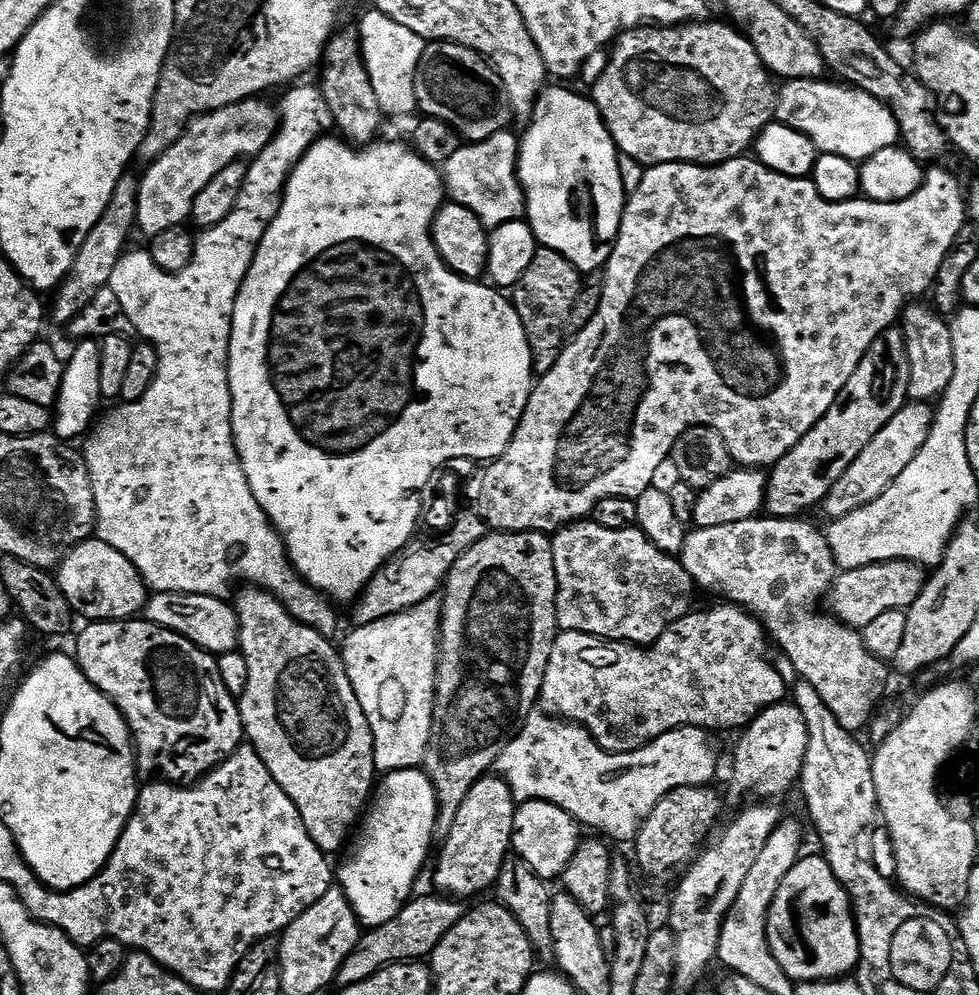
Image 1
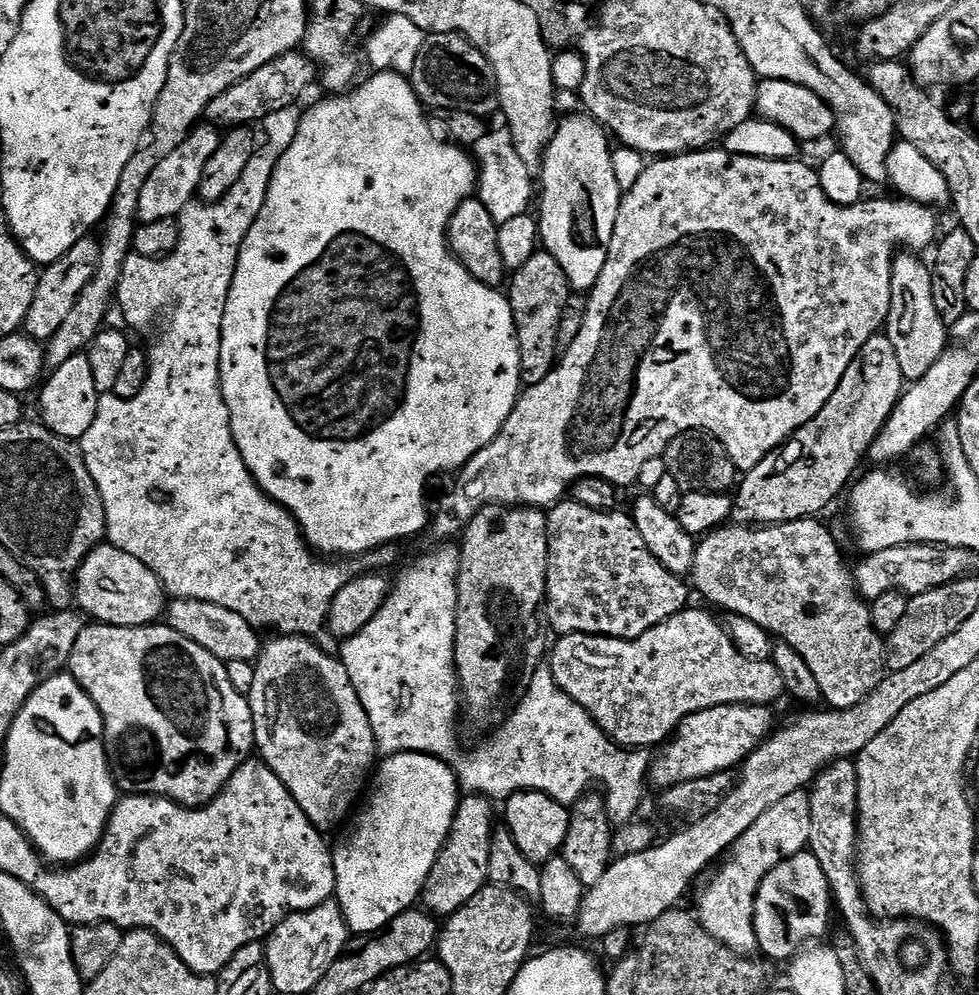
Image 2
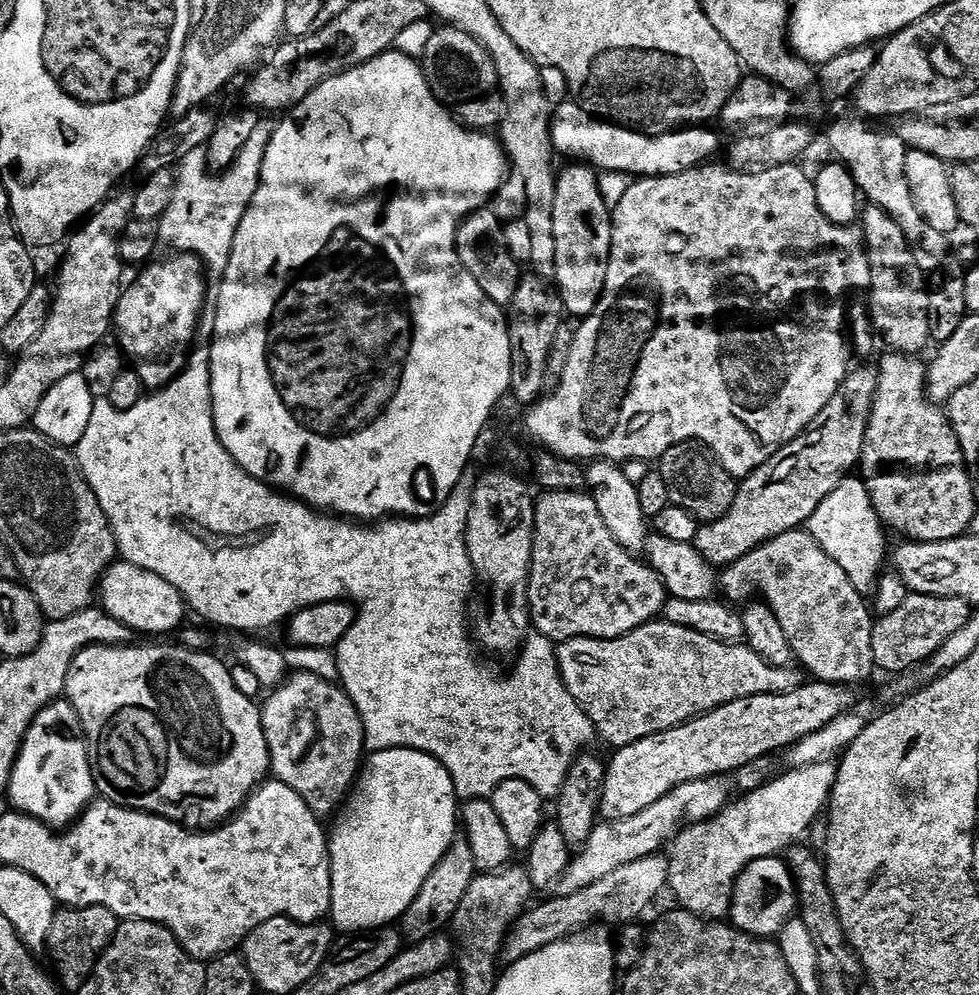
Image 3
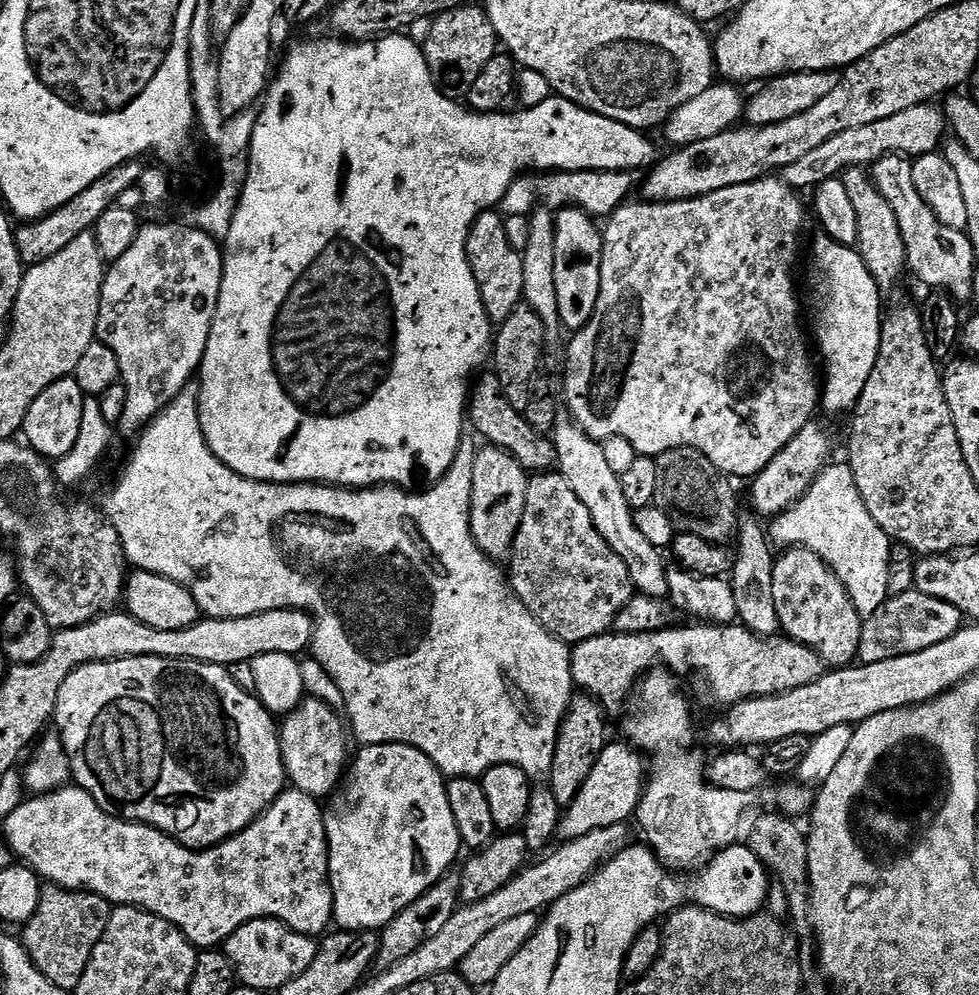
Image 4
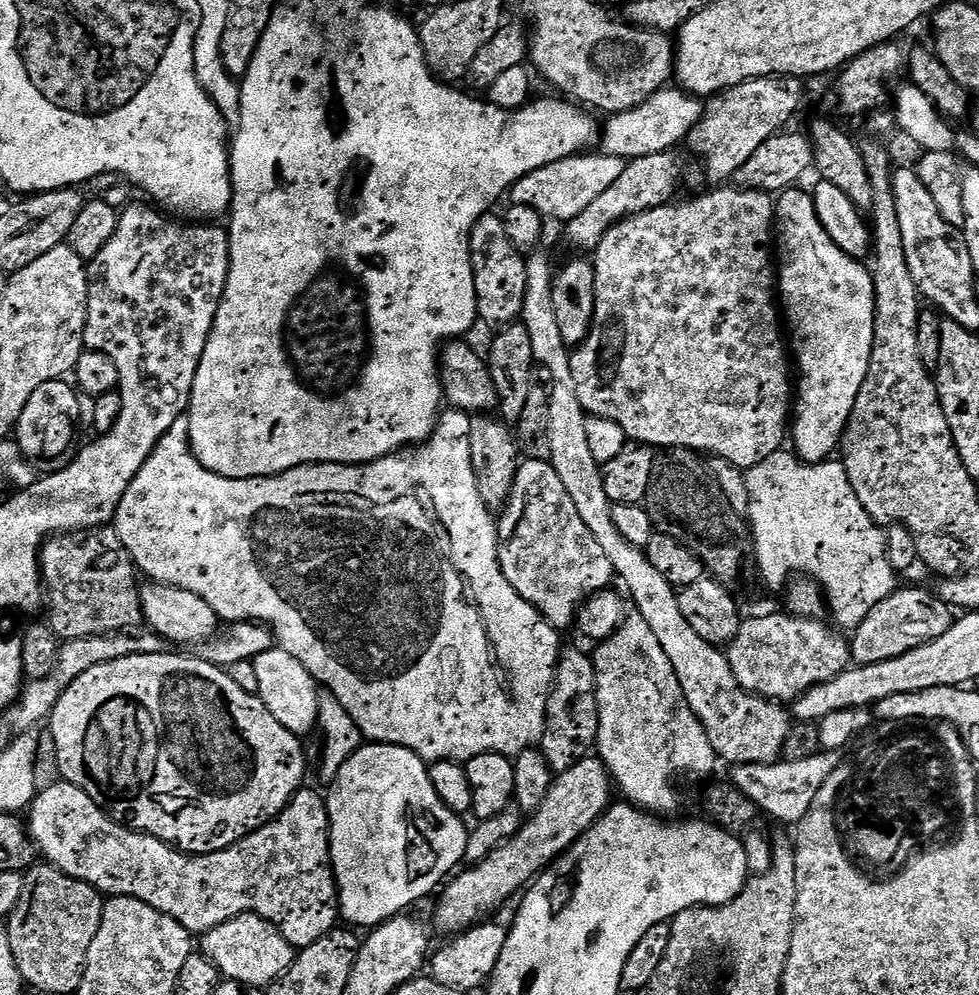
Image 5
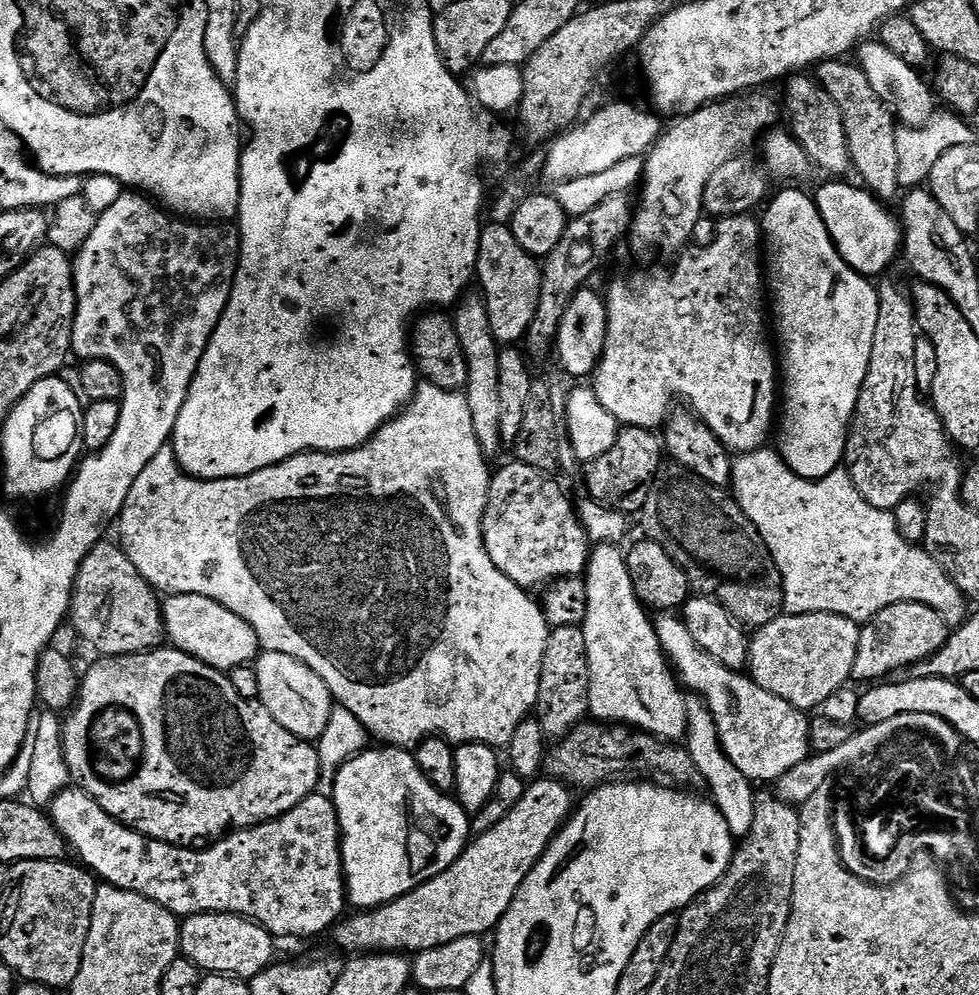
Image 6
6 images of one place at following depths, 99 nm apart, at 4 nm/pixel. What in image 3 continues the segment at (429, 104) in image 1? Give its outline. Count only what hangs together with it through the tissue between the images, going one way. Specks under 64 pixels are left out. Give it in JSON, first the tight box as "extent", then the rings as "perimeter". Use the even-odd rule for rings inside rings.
{"extent":[422,26,497,106],"perimeter":[[[440,26],[435,29],[422,57],[424,77],[430,90],[448,106],[466,100],[479,100],[497,87],[496,67],[490,54],[470,34],[460,28]]]}

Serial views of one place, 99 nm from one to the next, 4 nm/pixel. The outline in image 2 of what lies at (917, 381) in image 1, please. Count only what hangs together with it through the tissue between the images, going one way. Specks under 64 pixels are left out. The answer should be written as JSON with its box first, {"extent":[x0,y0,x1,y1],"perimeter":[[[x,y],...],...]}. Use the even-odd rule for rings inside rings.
{"extent":[886,254,950,381],"perimeter":[[[900,254],[892,261],[890,278],[890,310],[886,334],[894,354],[898,357],[898,366],[902,366],[905,381],[918,381],[929,373],[938,358],[942,357],[950,344],[950,328],[938,318],[938,309],[934,307],[932,289],[932,269],[914,254]]]}

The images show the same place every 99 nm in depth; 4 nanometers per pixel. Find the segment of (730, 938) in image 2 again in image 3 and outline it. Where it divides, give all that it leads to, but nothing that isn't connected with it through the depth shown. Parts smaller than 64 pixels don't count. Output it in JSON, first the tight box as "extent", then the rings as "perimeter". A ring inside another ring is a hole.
{"extent":[668,770,836,922],"perimeter":[[[829,770],[829,772],[824,772],[821,776],[808,776],[812,774],[800,774],[797,780],[791,780],[788,776],[779,775],[777,778],[773,779],[766,786],[762,786],[758,790],[753,792],[743,793],[739,798],[733,799],[729,803],[728,807],[717,813],[716,816],[704,821],[703,824],[694,824],[685,827],[683,830],[676,833],[674,839],[671,841],[670,849],[677,856],[677,860],[674,859],[668,865],[668,888],[670,892],[676,895],[676,900],[681,909],[685,912],[693,912],[696,916],[703,916],[705,920],[709,922],[720,922],[725,919],[731,913],[732,910],[732,891],[736,889],[736,879],[738,879],[741,874],[746,870],[746,866],[750,866],[750,862],[754,862],[758,858],[766,858],[767,856],[780,856],[785,850],[792,847],[793,844],[797,843],[804,835],[808,832],[808,827],[815,822],[816,819],[821,819],[822,813],[827,809],[829,800],[832,799],[832,787],[836,781],[835,771]]]}

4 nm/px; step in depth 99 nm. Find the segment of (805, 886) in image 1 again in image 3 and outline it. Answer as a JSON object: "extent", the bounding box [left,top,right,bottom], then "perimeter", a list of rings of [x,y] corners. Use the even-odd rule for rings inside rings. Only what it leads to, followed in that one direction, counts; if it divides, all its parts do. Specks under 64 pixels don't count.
{"extent":[730,856,797,938],"perimeter":[[[767,856],[750,862],[750,866],[746,866],[743,874],[736,879],[730,920],[740,931],[761,938],[776,938],[797,912],[796,879],[780,856]]]}

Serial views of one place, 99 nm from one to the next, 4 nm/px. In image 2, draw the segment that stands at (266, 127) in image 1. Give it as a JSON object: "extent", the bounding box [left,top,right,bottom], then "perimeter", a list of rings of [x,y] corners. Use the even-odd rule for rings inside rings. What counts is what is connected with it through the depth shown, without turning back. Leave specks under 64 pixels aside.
{"extent":[136,127,221,224],"perimeter":[[[197,127],[188,135],[186,142],[182,142],[182,146],[174,150],[174,154],[168,155],[160,165],[154,166],[154,174],[150,174],[150,179],[142,189],[142,198],[138,198],[136,214],[140,224],[179,217],[181,210],[193,203],[200,190],[202,170],[206,170],[206,162],[210,162],[214,150],[218,150],[221,139],[221,133],[215,127]]]}

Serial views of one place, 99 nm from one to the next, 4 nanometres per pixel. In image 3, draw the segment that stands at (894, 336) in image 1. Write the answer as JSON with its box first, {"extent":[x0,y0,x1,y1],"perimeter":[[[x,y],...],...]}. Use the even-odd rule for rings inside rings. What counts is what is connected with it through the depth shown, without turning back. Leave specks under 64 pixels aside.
{"extent":[694,367,879,570],"perimeter":[[[875,367],[849,371],[834,398],[826,402],[808,429],[739,481],[734,506],[722,518],[705,523],[697,530],[694,543],[706,562],[723,570],[766,542],[807,525],[814,510],[846,479],[851,473],[848,471],[860,463],[879,377]]]}

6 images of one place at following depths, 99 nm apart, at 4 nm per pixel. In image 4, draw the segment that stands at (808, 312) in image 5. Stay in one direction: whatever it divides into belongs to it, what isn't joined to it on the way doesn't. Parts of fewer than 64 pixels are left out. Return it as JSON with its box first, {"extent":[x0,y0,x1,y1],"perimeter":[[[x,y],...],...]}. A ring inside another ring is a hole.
{"extent":[808,234,880,413],"perimeter":[[[826,234],[812,244],[812,273],[808,276],[808,284],[812,287],[812,328],[816,331],[814,344],[818,349],[818,356],[824,359],[822,364],[822,408],[828,412],[851,413],[855,408],[862,390],[866,390],[866,382],[870,382],[870,374],[874,370],[874,362],[878,362],[880,349],[880,287],[874,282],[870,270],[862,262],[855,247],[840,244],[831,240]]]}

